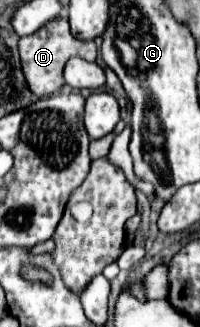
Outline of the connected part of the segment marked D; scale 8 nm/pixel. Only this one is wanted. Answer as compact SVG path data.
M62 18L60 20L54 20L54 22L48 22L46 26L42 26L42 30L38 30L38 32L26 36L26 38L20 38L18 48L20 48L20 60L22 60L24 76L28 80L30 90L36 96L54 94L54 92L58 92L64 86L62 70L64 70L64 64L68 62L68 58L82 56L84 60L94 62L96 60L96 54L98 54L96 44L94 42L80 42L80 40L76 40L70 34L68 20L62 20Z

